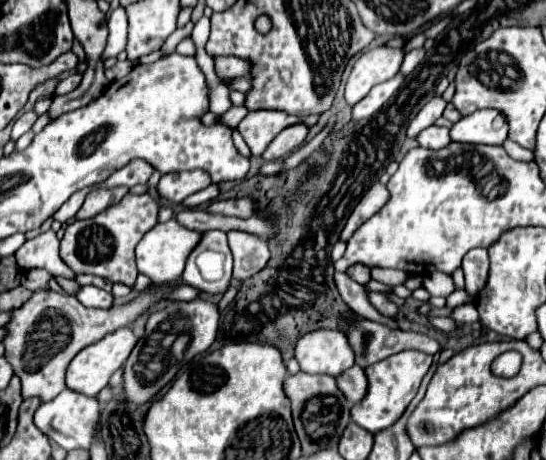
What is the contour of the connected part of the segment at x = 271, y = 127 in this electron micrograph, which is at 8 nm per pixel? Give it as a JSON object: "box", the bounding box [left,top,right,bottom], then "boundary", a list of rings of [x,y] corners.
{"box":[238,111,318,155],"boundary":[[[250,111],[238,125],[240,135],[244,137],[246,145],[250,147],[252,155],[262,155],[262,151],[268,147],[268,143],[288,125],[292,123],[306,123],[314,125],[318,117],[308,119],[296,119],[282,111]]]}

